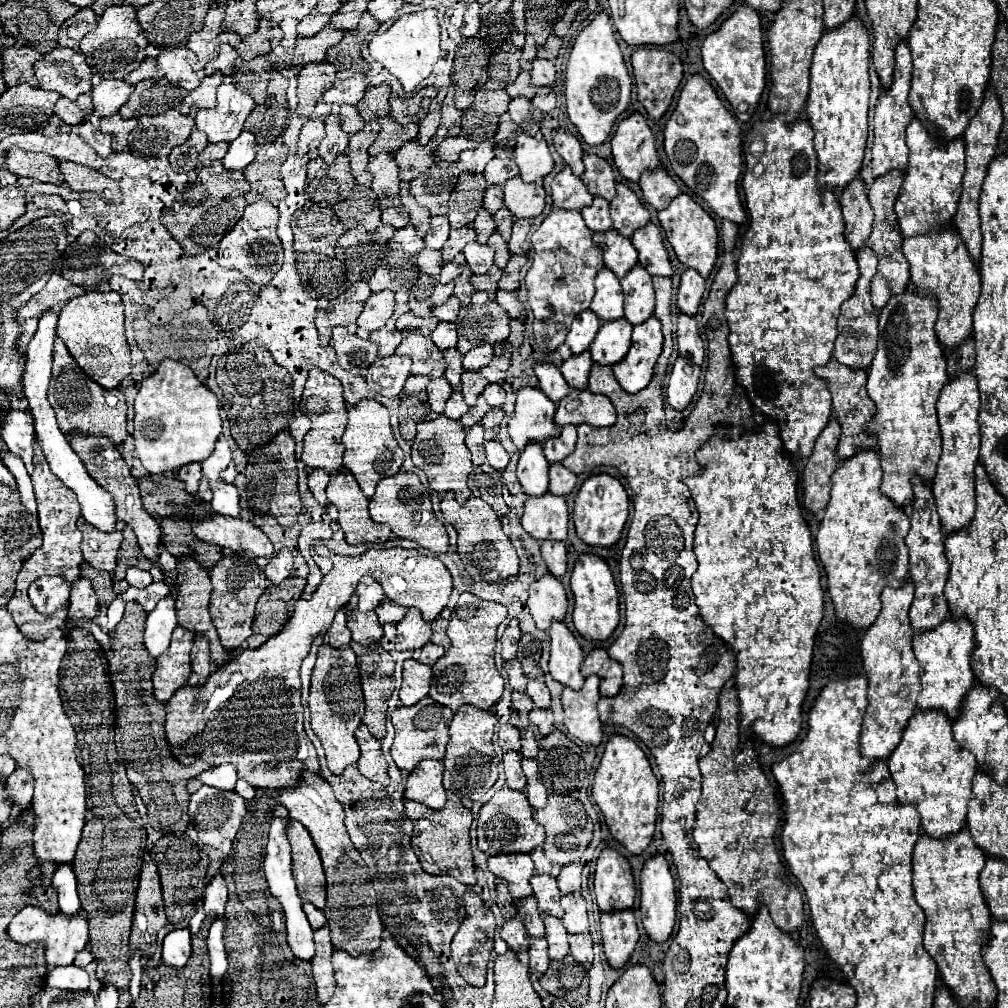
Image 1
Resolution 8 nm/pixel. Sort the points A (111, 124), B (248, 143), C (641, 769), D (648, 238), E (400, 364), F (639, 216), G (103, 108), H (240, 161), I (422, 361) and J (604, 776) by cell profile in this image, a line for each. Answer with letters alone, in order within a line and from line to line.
A
B H
C J
D
E
F
G
I

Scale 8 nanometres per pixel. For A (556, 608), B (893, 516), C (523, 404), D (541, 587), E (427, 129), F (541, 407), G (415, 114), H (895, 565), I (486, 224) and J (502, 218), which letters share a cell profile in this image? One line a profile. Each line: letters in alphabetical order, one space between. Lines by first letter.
A D
B H
C F
E
G
I
J

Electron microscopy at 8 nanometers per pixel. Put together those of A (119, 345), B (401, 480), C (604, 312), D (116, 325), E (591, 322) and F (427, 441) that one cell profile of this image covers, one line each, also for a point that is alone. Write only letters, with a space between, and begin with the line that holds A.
A D
B
C
E
F

